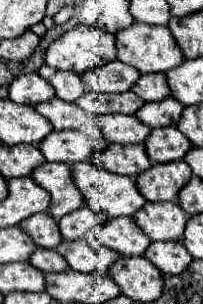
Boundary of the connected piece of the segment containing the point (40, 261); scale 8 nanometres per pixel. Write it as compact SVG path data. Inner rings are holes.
M36 247L34 255L30 255L28 263L34 265L36 269L40 269L42 273L64 271L64 269L68 269L66 259L64 259L62 255L58 255L56 249L42 249L42 247Z

